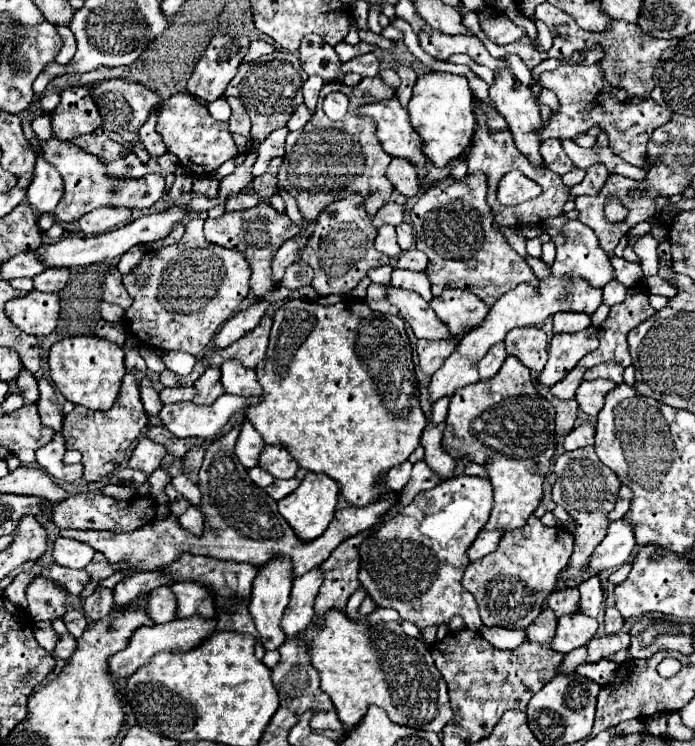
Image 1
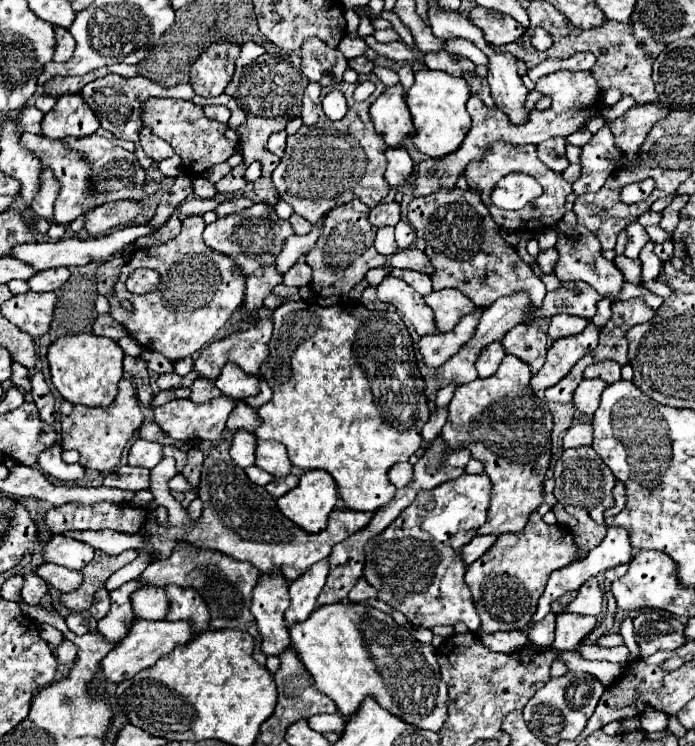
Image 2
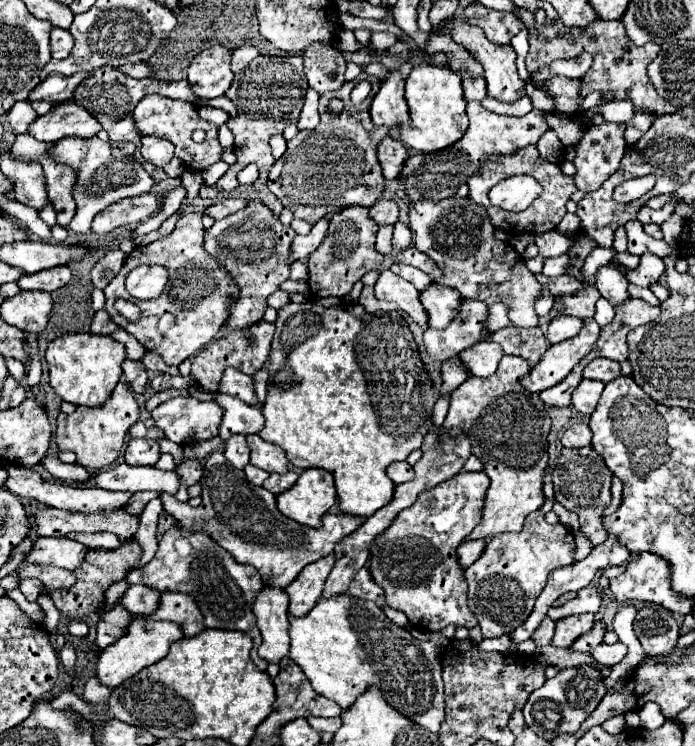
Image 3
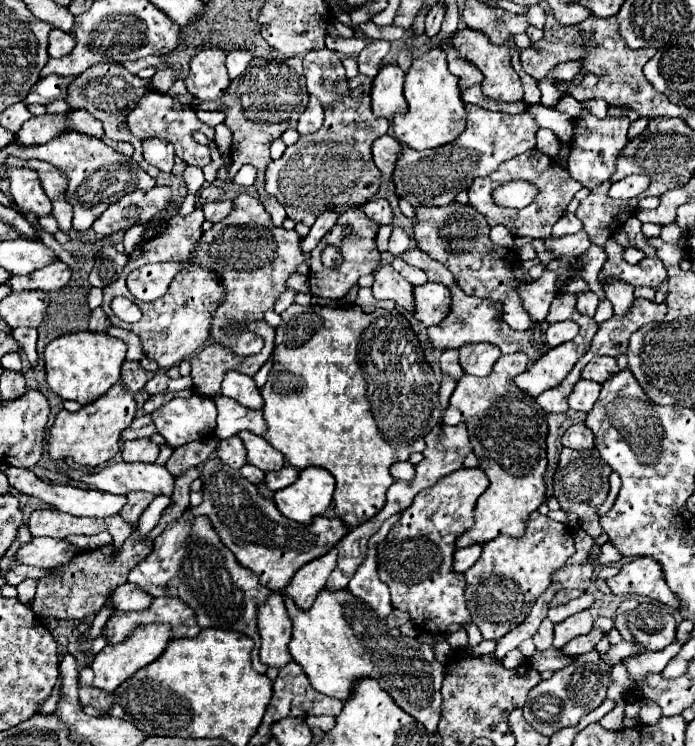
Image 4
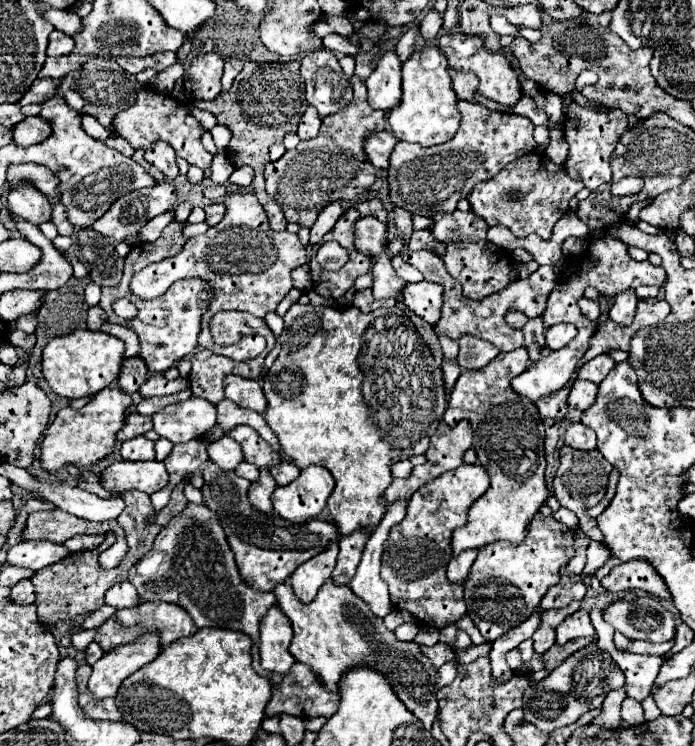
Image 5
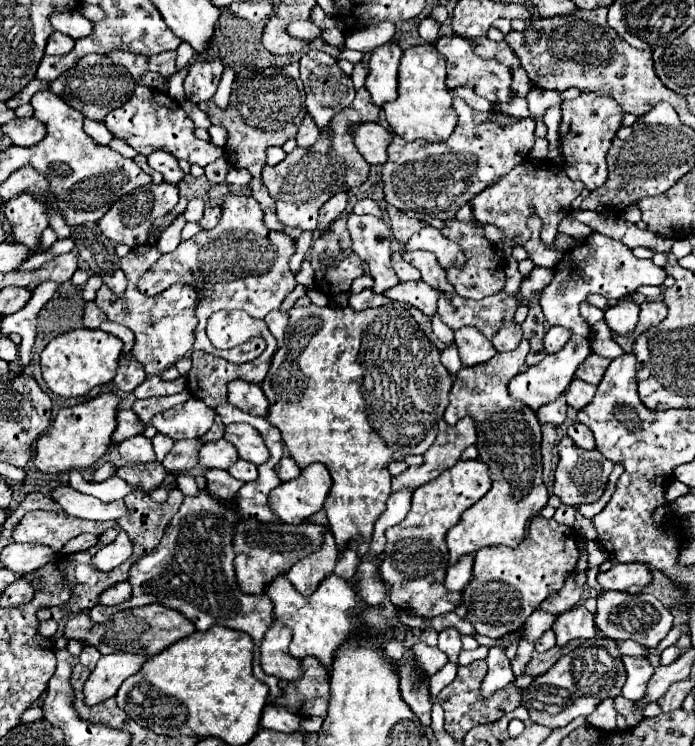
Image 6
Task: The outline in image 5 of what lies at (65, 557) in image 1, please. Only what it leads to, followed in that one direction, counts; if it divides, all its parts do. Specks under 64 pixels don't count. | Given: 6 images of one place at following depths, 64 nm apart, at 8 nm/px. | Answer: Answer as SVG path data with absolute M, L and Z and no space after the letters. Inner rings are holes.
M26 540L26 542L20 542L10 548L8 564L40 570L50 564L56 564L58 560L66 558L68 554L70 554L70 550L64 544L54 544L50 540Z

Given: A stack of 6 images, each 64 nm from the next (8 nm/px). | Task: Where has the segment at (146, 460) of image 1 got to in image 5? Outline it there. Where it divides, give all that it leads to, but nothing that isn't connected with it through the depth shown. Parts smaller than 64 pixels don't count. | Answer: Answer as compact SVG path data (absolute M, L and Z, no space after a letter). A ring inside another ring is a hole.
M138 436L138 438L132 438L128 442L122 444L120 448L120 454L124 460L154 460L156 458L156 452L154 452L154 442L148 440L146 436Z

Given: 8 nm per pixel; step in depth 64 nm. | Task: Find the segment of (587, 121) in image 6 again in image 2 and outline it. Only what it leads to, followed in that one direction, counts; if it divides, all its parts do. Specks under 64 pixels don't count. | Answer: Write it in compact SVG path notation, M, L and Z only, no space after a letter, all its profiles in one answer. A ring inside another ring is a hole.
M608 126L600 128L598 134L582 148L582 176L572 184L574 194L598 192L606 178L614 172L612 160L620 160L620 152L612 144L612 132Z

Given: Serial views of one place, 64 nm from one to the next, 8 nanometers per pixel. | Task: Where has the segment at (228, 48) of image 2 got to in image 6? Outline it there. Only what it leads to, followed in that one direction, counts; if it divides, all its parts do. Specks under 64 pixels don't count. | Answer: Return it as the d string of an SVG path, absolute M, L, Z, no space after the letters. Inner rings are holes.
M220 58L212 60L198 60L188 68L188 76L184 80L186 98L190 102L204 102L210 100L218 88L222 76L222 62Z

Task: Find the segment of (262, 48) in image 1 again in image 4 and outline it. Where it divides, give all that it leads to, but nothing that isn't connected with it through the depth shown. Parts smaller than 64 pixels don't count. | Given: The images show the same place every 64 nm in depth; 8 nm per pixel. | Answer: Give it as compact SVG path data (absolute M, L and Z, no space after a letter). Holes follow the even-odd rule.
M244 50L230 52L228 58L226 58L226 68L228 68L230 78L236 78L238 74L242 74L248 68L248 64L250 64L252 58L254 58L252 52L244 52Z

